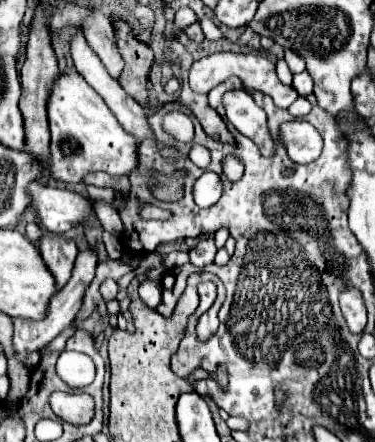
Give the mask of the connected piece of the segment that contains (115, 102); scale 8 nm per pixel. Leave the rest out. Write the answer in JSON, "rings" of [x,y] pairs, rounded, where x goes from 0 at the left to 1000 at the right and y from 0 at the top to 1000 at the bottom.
{"rings":[[[211,68],[189,77],[189,122],[195,122],[195,140],[200,140],[205,163],[211,163],[211,167],[232,181],[232,190],[285,231],[285,240],[291,240],[296,253],[312,262],[312,271],[323,276],[323,285],[328,285],[344,303],[355,303],[371,321],[381,321],[387,312],[397,312],[397,281],[392,281],[392,262],[387,262],[381,244],[376,244],[344,213],[333,213],[333,204],[323,199],[323,190],[317,190],[312,181],[301,181],[301,176],[285,167],[280,149],[269,145],[269,136],[259,131],[259,122],[248,122],[248,113],[237,109],[237,100],[227,95],[221,72],[211,72]]]}

